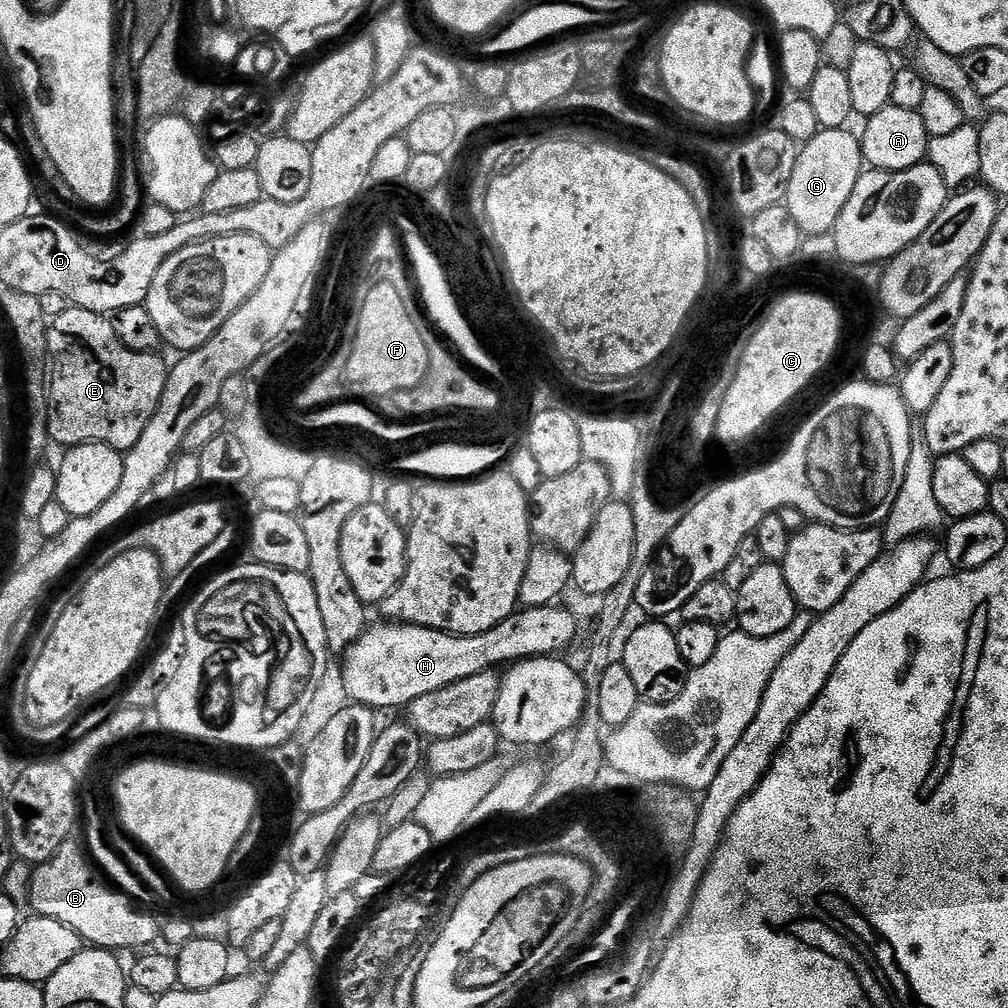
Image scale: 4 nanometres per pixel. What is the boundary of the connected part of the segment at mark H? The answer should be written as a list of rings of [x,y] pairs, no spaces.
[[[561,606],[546,608],[525,608],[513,612],[510,618],[498,622],[490,630],[477,636],[452,636],[448,632],[439,632],[423,628],[417,624],[398,624],[380,622],[377,628],[365,627],[364,633],[343,653],[344,669],[340,676],[344,679],[344,688],[348,691],[348,700],[364,705],[365,708],[400,708],[412,704],[414,698],[430,694],[430,690],[442,690],[442,686],[470,678],[470,674],[482,674],[499,669],[499,664],[511,666],[521,660],[533,660],[536,656],[556,656],[563,648],[572,644],[576,636],[576,616]]]

